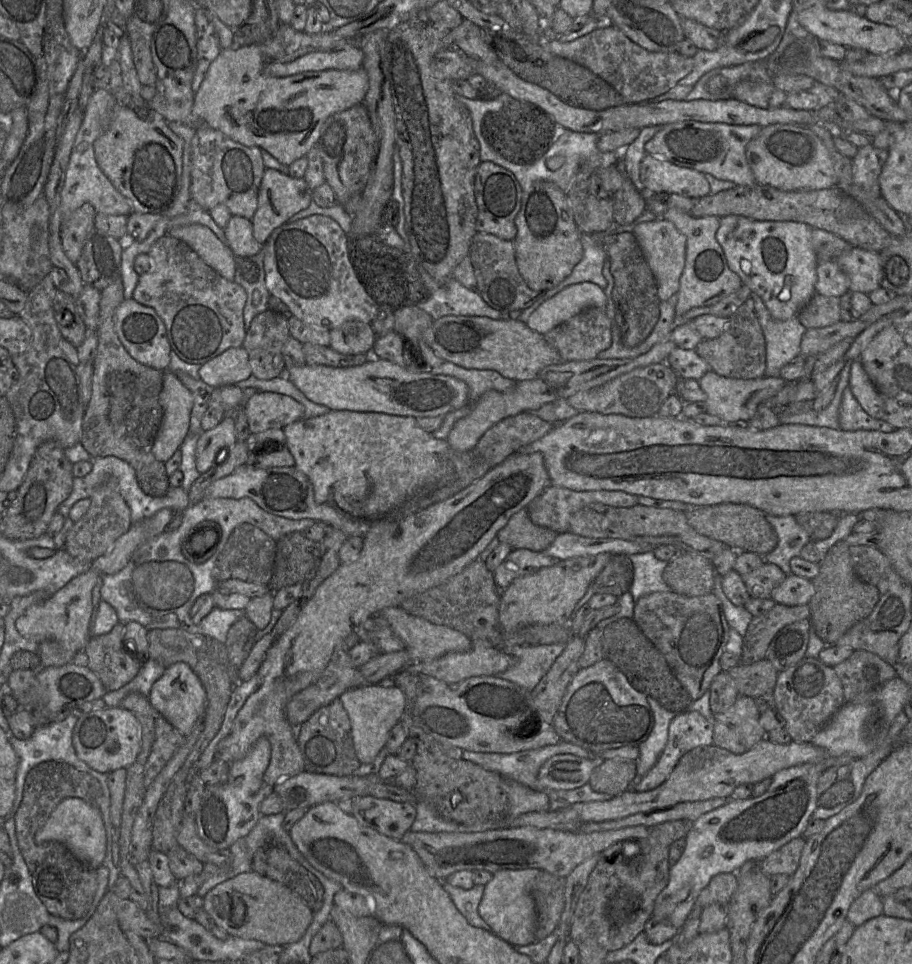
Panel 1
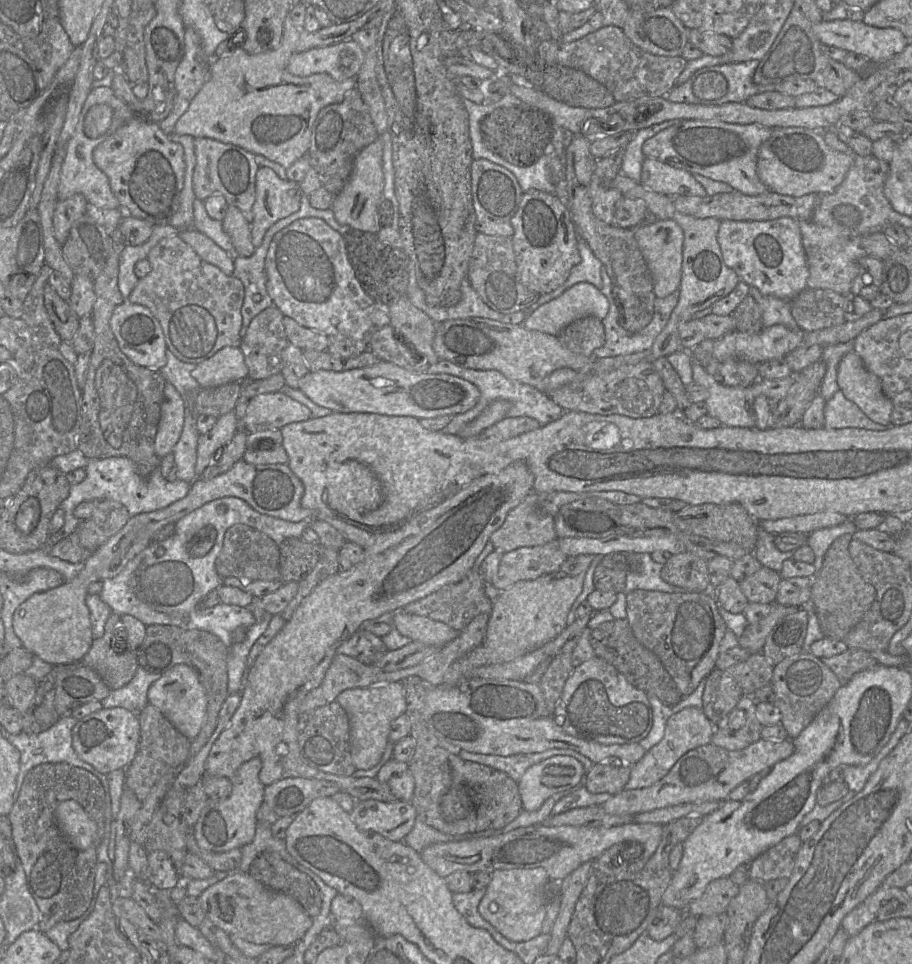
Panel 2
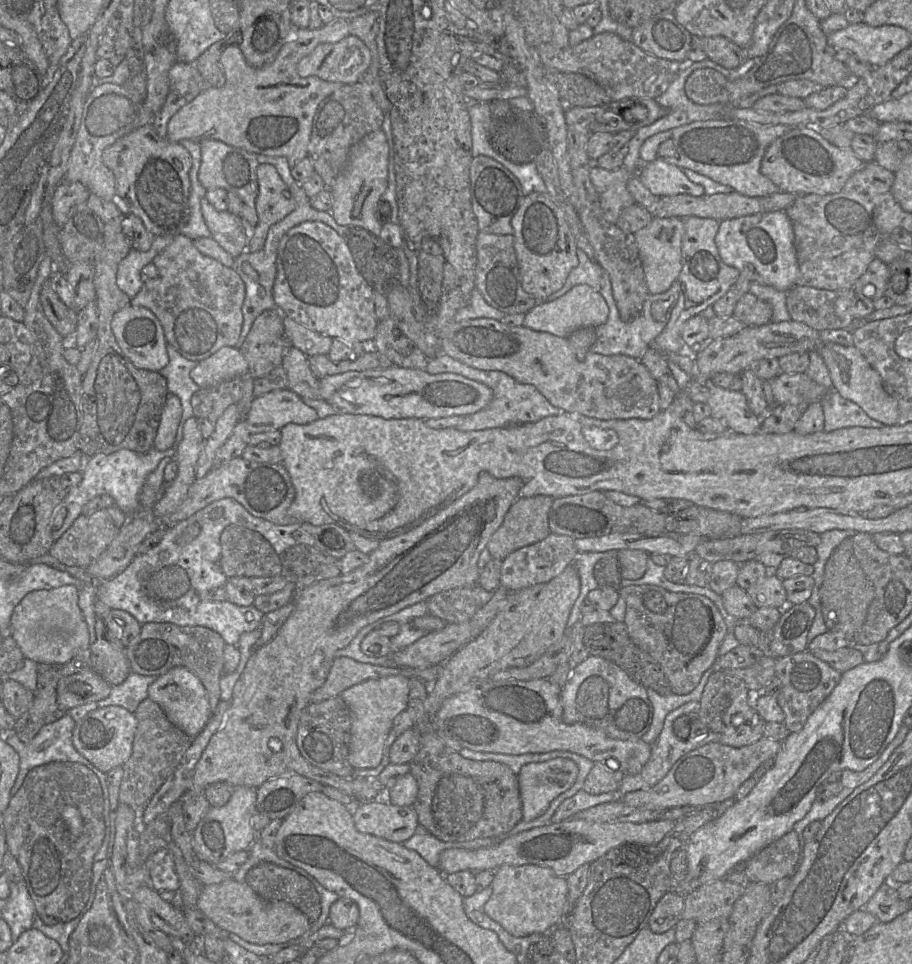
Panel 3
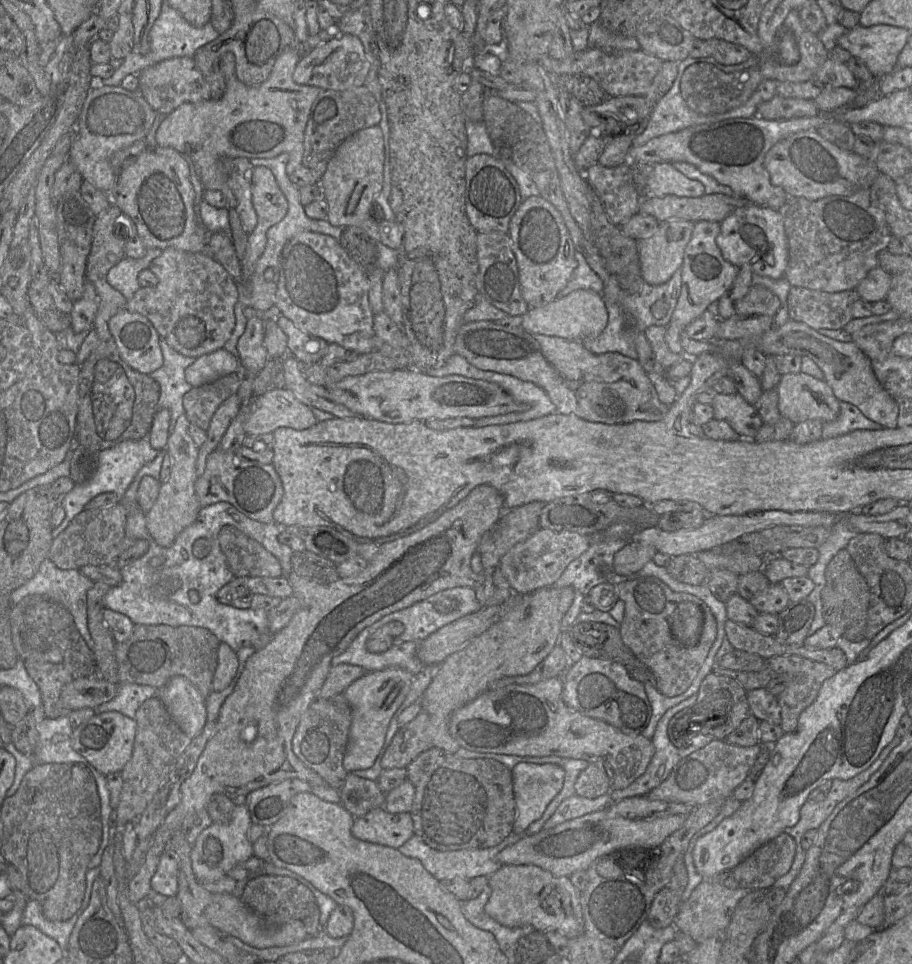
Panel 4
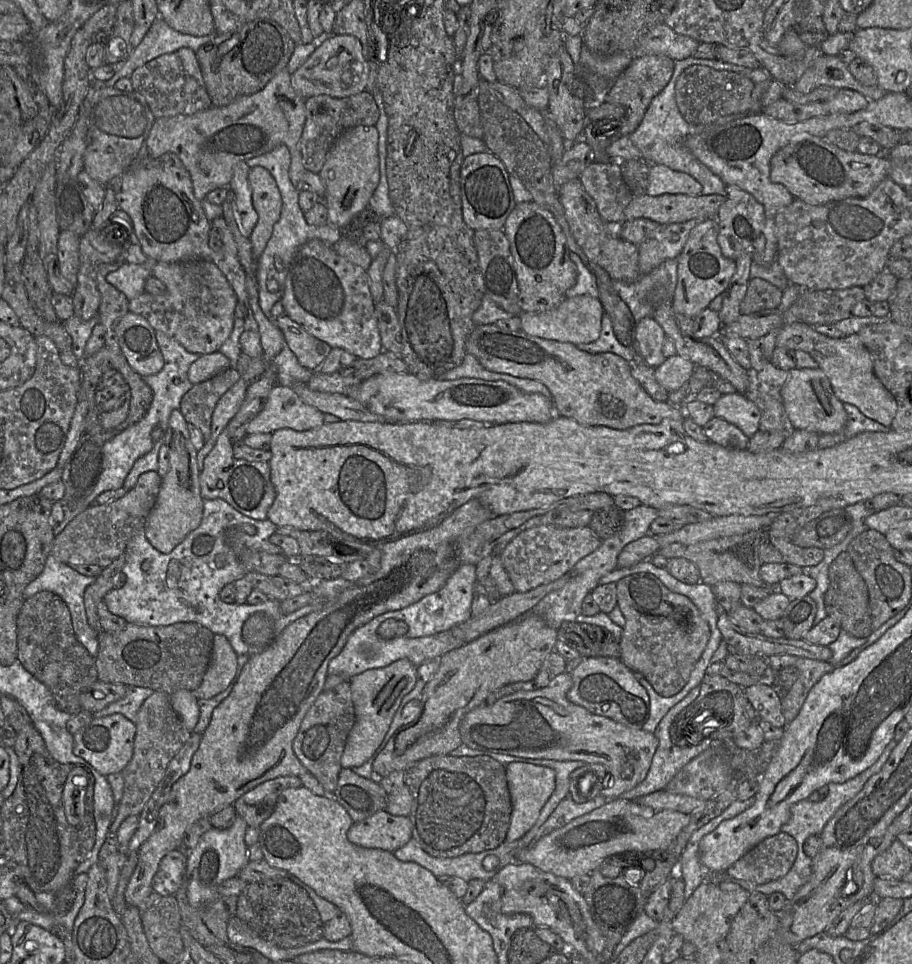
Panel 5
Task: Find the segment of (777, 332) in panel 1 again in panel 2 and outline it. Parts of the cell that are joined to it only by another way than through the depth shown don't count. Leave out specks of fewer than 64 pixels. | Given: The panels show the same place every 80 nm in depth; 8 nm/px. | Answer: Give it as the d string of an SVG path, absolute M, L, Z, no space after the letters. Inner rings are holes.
M750 286L748 294L754 298L760 308L763 328L783 325L791 330L799 329L791 314L790 302L764 295L753 286Z

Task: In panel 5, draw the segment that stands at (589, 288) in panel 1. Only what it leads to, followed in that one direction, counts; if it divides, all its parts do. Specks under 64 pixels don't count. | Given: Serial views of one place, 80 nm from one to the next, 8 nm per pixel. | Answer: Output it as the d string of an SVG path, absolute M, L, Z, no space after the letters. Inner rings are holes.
M580 295L563 299L551 310L539 313L522 312L517 316L521 320L521 330L528 335L582 344L591 343L599 337L603 313L604 309L598 297Z

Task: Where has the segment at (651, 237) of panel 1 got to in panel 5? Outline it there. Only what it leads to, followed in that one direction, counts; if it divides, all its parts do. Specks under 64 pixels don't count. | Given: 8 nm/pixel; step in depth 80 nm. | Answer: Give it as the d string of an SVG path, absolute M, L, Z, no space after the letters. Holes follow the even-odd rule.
M692 219L683 223L661 226L651 239L639 244L638 265L641 275L650 274L663 262L678 259L690 232L704 219Z

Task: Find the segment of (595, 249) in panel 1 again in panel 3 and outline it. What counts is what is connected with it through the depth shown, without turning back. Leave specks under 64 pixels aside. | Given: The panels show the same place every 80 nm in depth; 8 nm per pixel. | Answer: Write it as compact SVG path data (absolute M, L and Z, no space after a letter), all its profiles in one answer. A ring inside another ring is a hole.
M577 248L578 264L574 267L564 285L555 293L551 294L547 301L557 299L564 295L573 286L586 284L593 290L599 292L601 288L602 267L594 260L589 258L584 251Z

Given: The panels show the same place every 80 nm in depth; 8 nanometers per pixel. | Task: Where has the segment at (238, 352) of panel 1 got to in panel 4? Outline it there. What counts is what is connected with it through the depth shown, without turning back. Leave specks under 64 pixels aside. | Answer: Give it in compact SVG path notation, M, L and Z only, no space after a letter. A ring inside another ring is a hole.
M224 348L211 354L198 357L185 371L186 381L193 387L212 382L222 376L236 373L240 366L239 358Z

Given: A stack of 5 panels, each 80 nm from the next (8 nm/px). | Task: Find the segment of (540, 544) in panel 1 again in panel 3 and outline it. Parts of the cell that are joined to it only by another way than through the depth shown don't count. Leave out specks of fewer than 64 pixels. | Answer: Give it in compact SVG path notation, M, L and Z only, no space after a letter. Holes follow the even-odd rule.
M545 495L519 497L486 548L493 559L503 560L519 548L534 544L550 533L548 513L553 499Z

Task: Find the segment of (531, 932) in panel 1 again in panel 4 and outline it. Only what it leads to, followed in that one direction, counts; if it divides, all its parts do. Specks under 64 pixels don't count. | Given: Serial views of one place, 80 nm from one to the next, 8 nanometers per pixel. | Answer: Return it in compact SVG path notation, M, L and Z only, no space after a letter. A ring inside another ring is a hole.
M503 865L489 877L492 894L485 912L506 927L531 926L540 932L557 931L568 939L584 930L581 893L570 877L557 877L536 865Z

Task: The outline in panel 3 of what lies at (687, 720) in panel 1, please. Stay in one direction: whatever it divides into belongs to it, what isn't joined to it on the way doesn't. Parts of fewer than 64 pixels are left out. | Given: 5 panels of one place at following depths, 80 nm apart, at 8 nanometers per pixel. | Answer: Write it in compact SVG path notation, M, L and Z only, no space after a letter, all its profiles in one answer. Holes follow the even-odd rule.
M687 702L677 709L671 711L667 714L663 729L659 737L651 744L651 755L642 770L635 775L626 775L623 777L621 784L618 788L617 795L618 797L624 796L625 794L637 790L649 789L659 783L670 771L672 766L684 755L698 749L708 743L719 742L721 736L720 733L714 732L708 728L708 726L700 721L693 725L693 730L686 739L678 738L673 732L673 723L674 721L683 715L690 713L697 713L700 710L700 702Z

